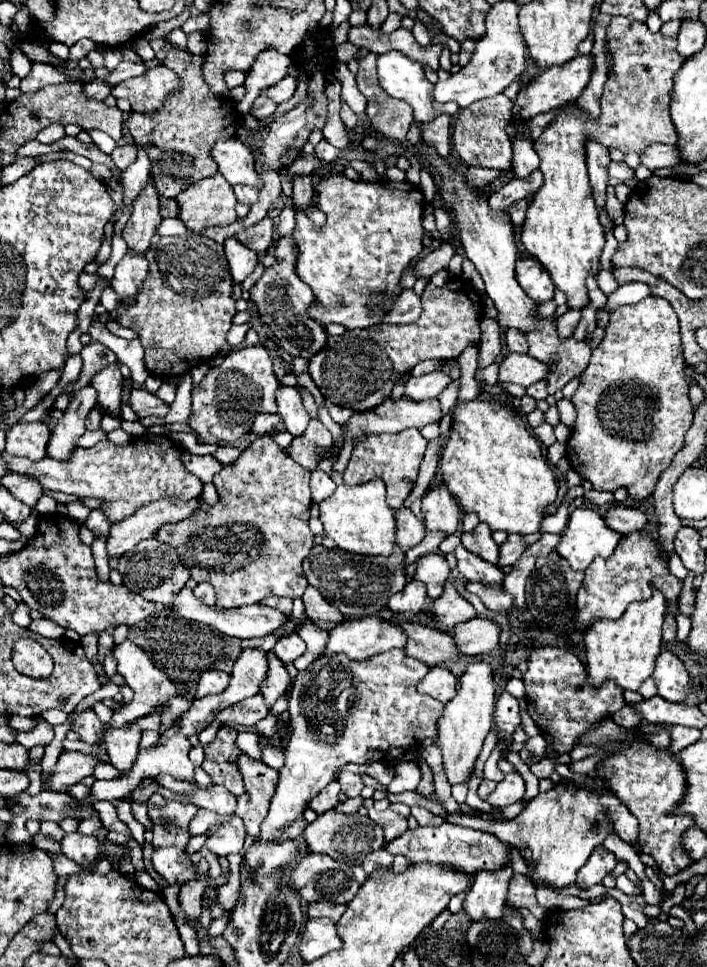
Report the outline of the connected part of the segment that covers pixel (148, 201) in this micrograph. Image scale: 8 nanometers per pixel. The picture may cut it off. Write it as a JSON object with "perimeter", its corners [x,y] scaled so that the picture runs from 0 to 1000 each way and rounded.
{"perimeter":[[[212,186],[201,201],[190,207],[187,223],[173,238],[173,246],[190,263],[204,263],[212,256],[212,246],[221,242],[226,228],[223,199]]]}

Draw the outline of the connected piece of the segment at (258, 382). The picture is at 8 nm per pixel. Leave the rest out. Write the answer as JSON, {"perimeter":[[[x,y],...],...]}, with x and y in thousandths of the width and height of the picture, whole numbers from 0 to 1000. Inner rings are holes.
{"perimeter":[[[348,358],[342,362],[328,362],[317,374],[297,381],[291,393],[272,399],[272,430],[266,441],[280,449],[277,453],[289,459],[325,461],[342,449],[354,447],[356,432],[368,426],[390,426],[388,405],[393,401],[390,387],[385,383],[385,372],[373,358]]]}

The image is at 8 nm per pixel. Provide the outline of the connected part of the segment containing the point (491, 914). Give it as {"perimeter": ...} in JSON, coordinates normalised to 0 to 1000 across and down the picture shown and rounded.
{"perimeter":[[[713,896],[710,900],[702,902],[676,902],[670,906],[670,914],[656,931],[656,943],[668,953],[710,949],[721,908],[724,908],[721,896]]]}

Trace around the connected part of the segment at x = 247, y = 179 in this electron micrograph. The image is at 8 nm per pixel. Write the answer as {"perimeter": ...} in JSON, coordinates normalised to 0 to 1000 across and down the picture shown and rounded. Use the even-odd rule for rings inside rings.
{"perimeter":[[[325,143],[322,147],[306,147],[306,151],[300,153],[300,163],[311,174],[311,180],[325,188],[325,192],[371,192],[371,186],[359,176],[359,161],[339,145]]]}

